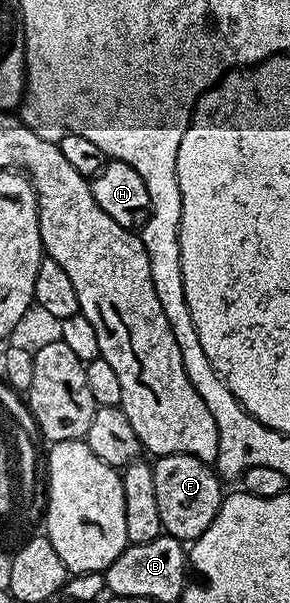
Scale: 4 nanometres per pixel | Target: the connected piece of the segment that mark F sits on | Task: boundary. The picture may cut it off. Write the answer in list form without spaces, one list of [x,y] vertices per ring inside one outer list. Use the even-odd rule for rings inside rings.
[[[193,455],[156,456],[151,465],[153,488],[157,491],[157,515],[161,515],[163,533],[184,543],[194,543],[213,523],[225,496],[221,478],[208,462]]]

